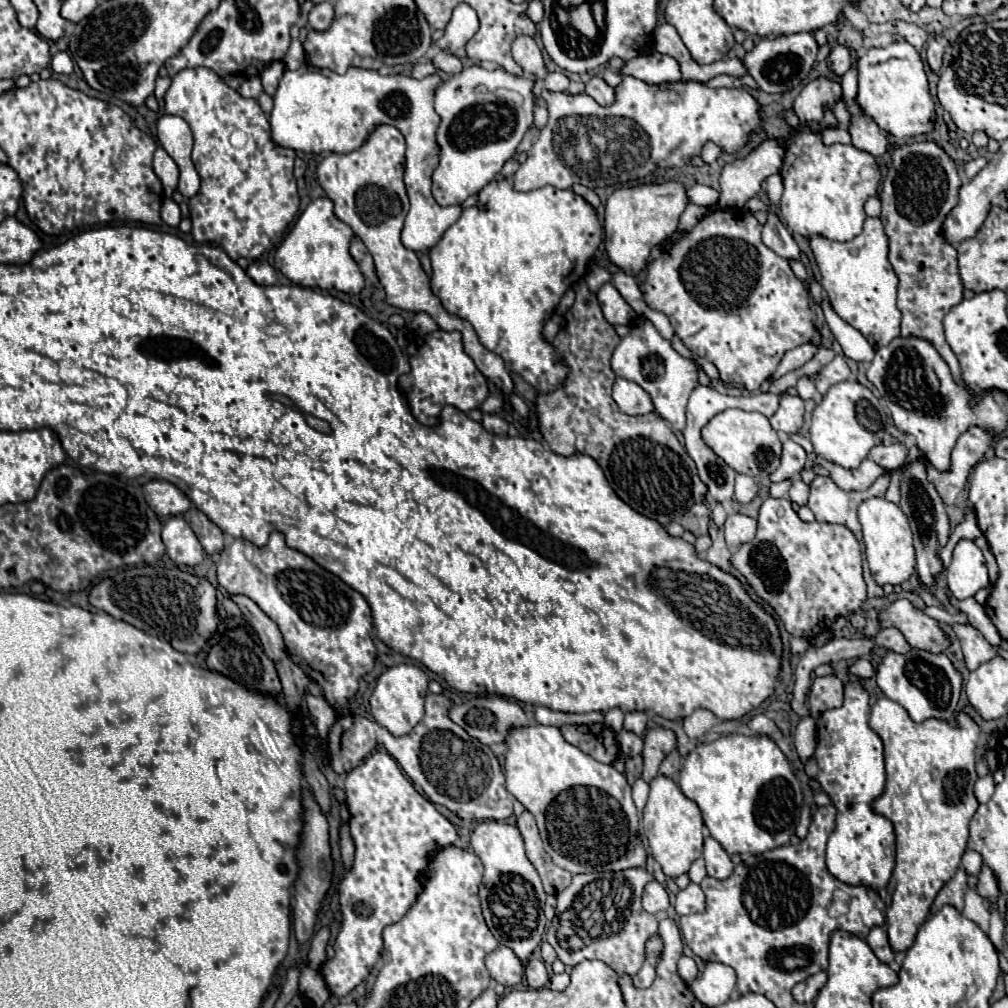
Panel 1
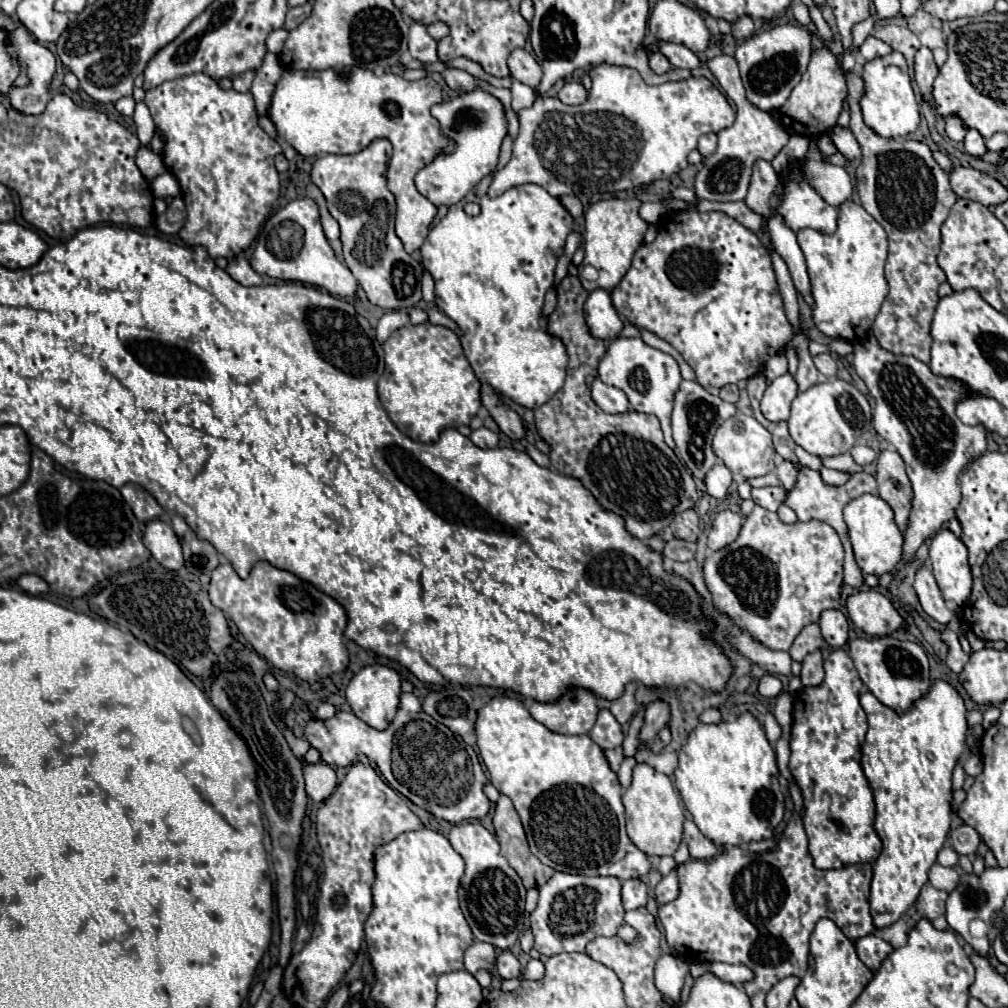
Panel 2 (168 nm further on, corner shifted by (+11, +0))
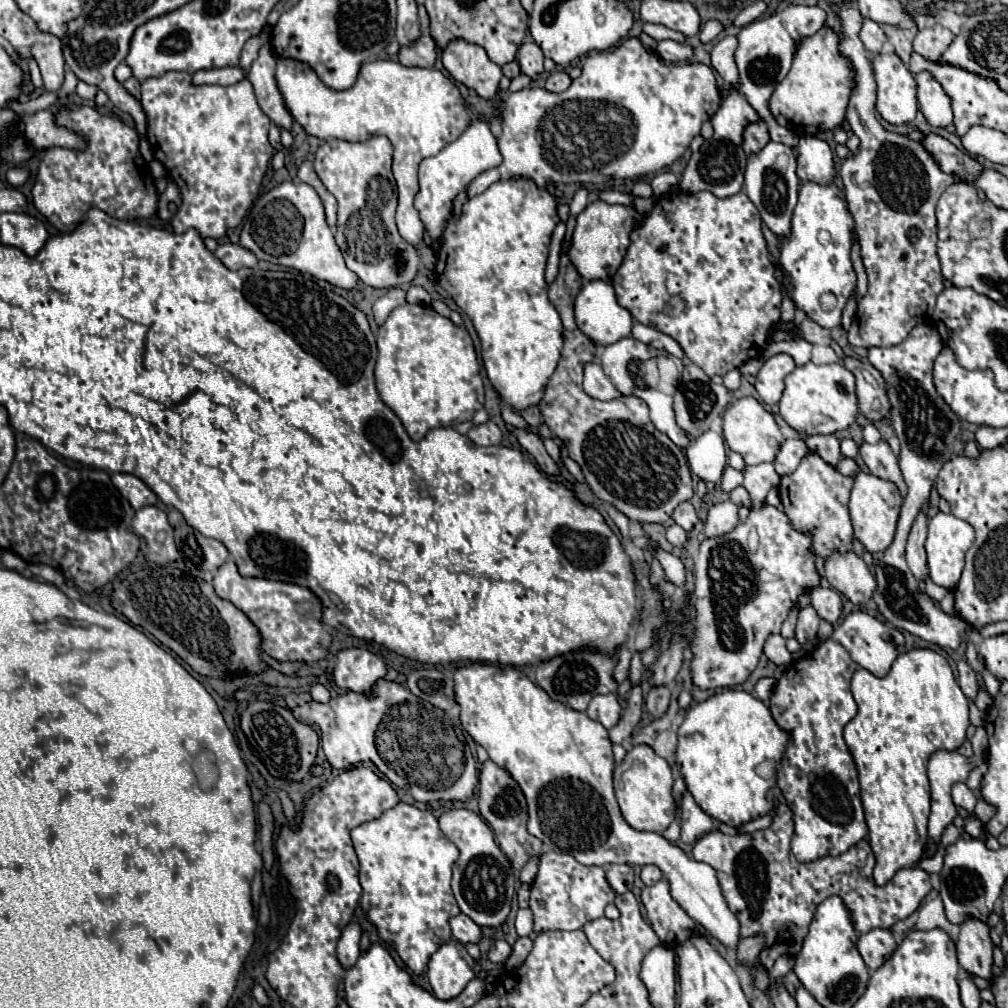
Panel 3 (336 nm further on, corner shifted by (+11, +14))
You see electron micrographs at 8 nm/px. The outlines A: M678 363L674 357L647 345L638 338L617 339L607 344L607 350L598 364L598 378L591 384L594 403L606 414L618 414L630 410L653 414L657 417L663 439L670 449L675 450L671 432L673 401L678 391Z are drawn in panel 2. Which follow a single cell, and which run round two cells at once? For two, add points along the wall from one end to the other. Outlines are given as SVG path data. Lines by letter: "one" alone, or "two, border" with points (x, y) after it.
A: two, border (598, 378), (608, 385), (618, 388), (627, 398), (628, 406), (631, 409)

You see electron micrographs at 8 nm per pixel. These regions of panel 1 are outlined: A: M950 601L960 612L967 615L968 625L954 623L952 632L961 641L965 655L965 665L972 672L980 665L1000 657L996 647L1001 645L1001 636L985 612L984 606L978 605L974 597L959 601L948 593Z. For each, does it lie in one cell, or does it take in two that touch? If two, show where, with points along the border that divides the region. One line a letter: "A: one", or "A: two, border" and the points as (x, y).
A: two, border (968, 624), (970, 623), (974, 626), (995, 648)

